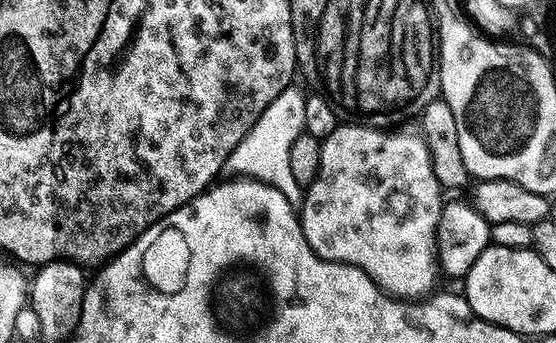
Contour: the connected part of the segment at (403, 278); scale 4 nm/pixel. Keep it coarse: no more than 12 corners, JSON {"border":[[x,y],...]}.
{"border":[[343,122],[301,223],[389,296],[436,291],[445,190],[422,135]]}

